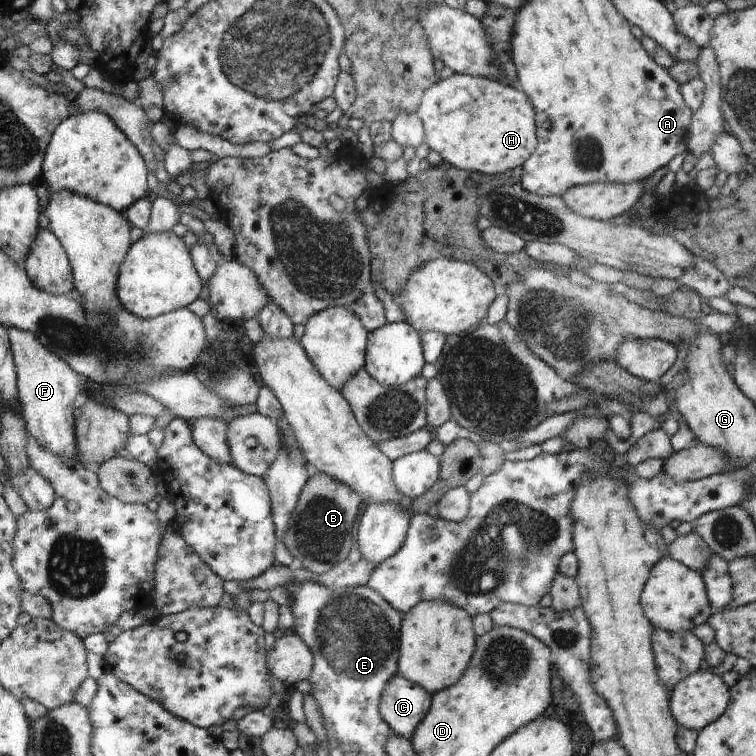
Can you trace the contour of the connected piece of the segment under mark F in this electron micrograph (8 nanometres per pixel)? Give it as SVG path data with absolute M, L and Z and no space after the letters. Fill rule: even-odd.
M4 326L8 330L11 349L18 370L18 393L22 416L27 421L27 431L43 447L62 458L79 462L76 442L76 404L84 396L84 386L90 382L84 375L72 370L59 355L52 354L30 331Z

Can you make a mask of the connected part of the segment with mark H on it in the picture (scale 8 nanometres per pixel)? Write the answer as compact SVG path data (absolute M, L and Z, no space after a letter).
M454 73L445 80L440 79L437 83L434 83L430 88L427 88L423 92L419 107L415 110L415 113L420 117L423 124L425 132L424 143L426 142L430 149L434 150L434 152L438 152L443 160L454 168L464 169L470 172L483 172L484 174L504 174L507 170L521 167L536 150L537 136L535 110L532 103L529 101L528 96L526 96L526 94L524 94L520 89L500 83L498 80L495 81L486 77Z

